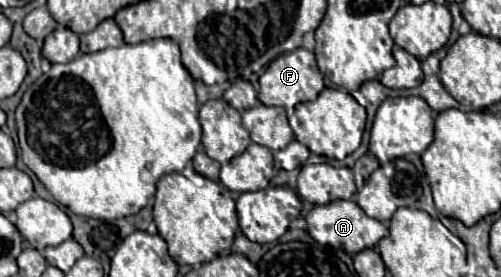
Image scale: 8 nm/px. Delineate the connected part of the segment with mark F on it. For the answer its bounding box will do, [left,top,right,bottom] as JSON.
[258,48,324,108]

